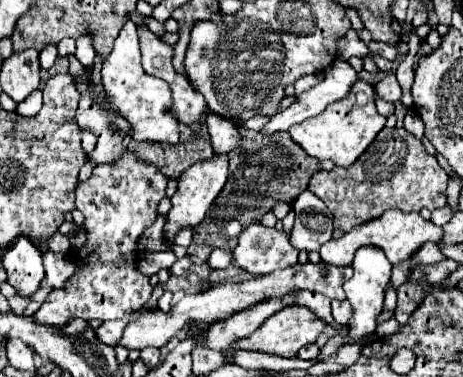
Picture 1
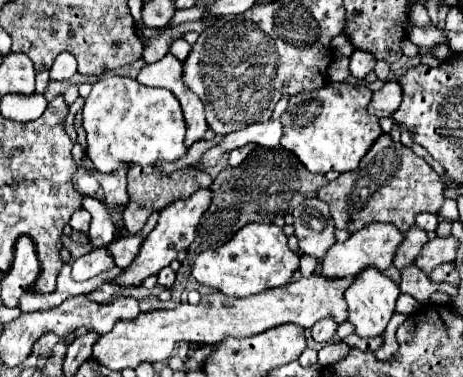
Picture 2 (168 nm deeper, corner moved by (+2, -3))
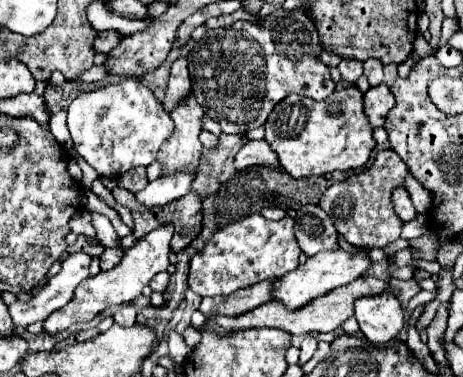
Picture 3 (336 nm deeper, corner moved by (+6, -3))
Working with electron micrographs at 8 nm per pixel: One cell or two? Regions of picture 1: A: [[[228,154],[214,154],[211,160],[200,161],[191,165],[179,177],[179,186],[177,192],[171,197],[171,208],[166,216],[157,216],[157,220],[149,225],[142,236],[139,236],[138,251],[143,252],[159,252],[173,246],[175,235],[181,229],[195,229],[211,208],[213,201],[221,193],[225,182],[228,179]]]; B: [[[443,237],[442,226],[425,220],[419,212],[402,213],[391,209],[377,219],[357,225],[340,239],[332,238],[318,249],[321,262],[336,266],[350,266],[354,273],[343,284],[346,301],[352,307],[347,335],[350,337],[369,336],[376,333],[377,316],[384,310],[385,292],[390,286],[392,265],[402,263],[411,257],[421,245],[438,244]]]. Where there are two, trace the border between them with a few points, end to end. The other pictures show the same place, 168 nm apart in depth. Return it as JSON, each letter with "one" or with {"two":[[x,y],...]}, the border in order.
{"A":{"two":[[166,216],[162,236],[167,247]]},"B":{"two":[[392,264],[378,246],[365,245],[354,254],[350,266]]}}

